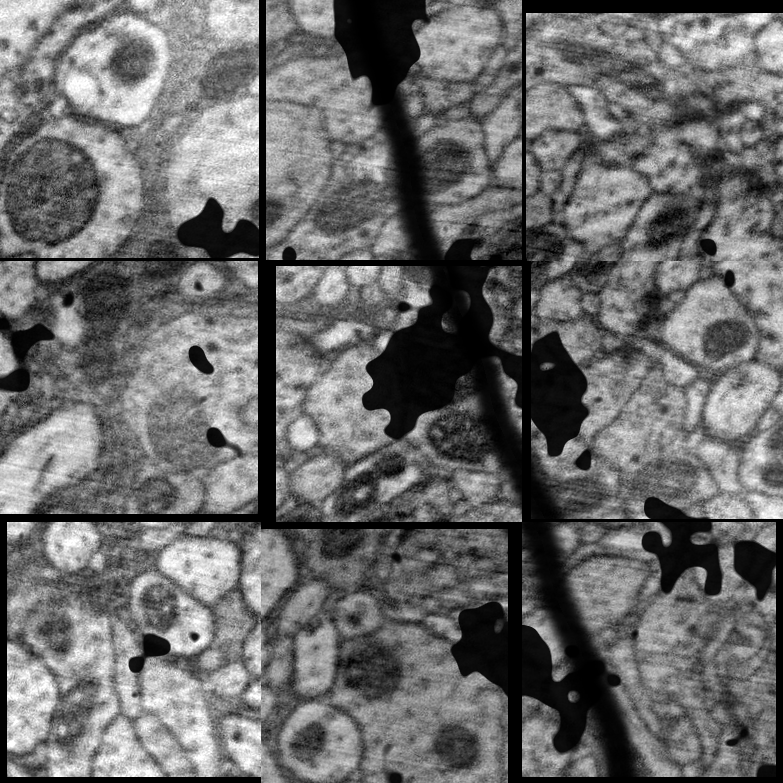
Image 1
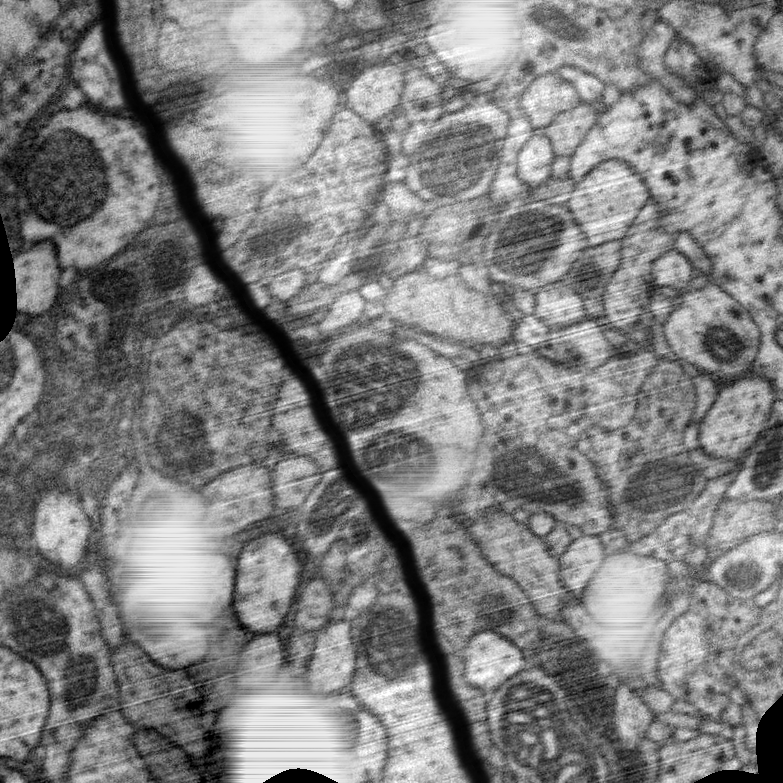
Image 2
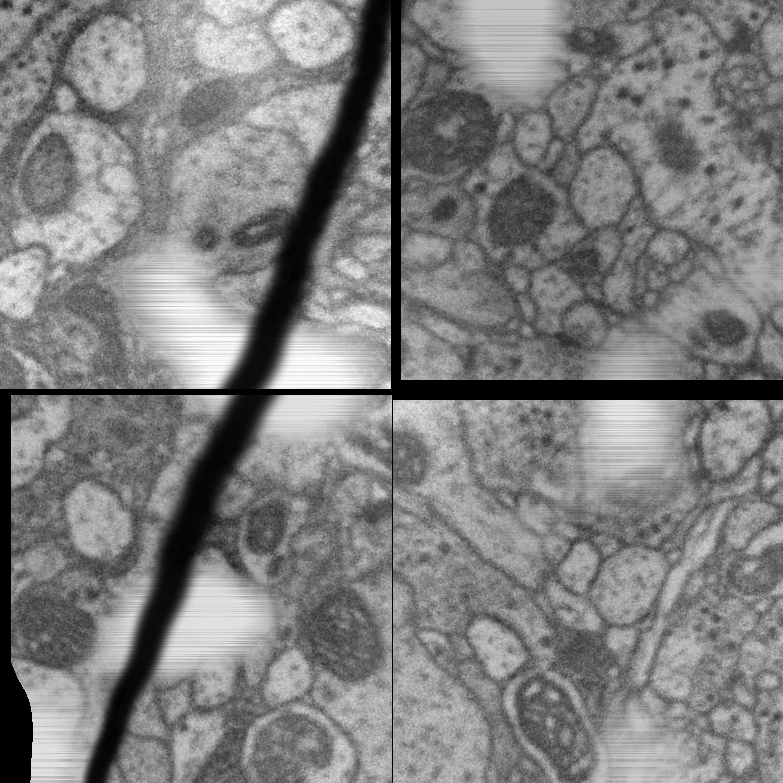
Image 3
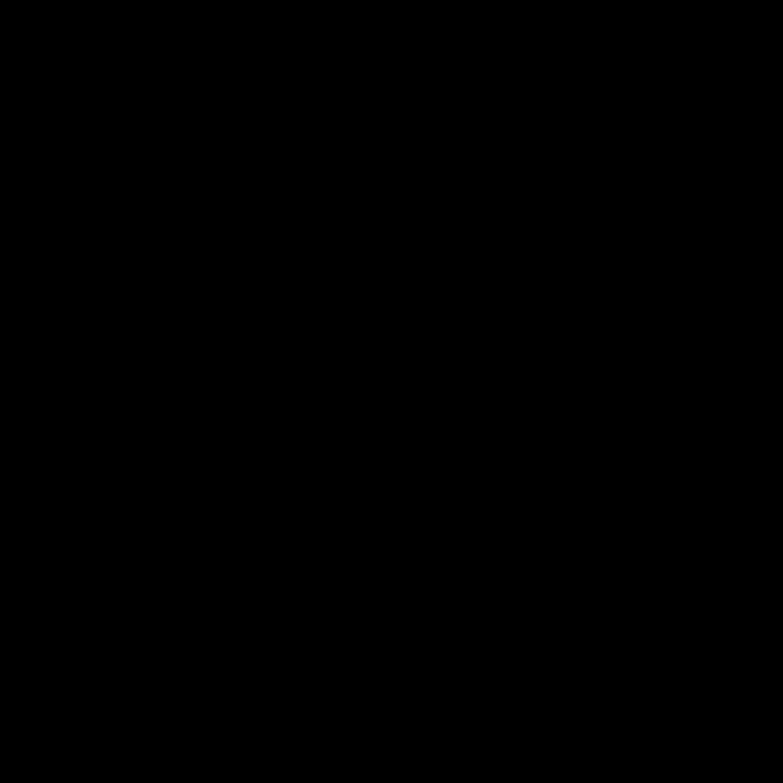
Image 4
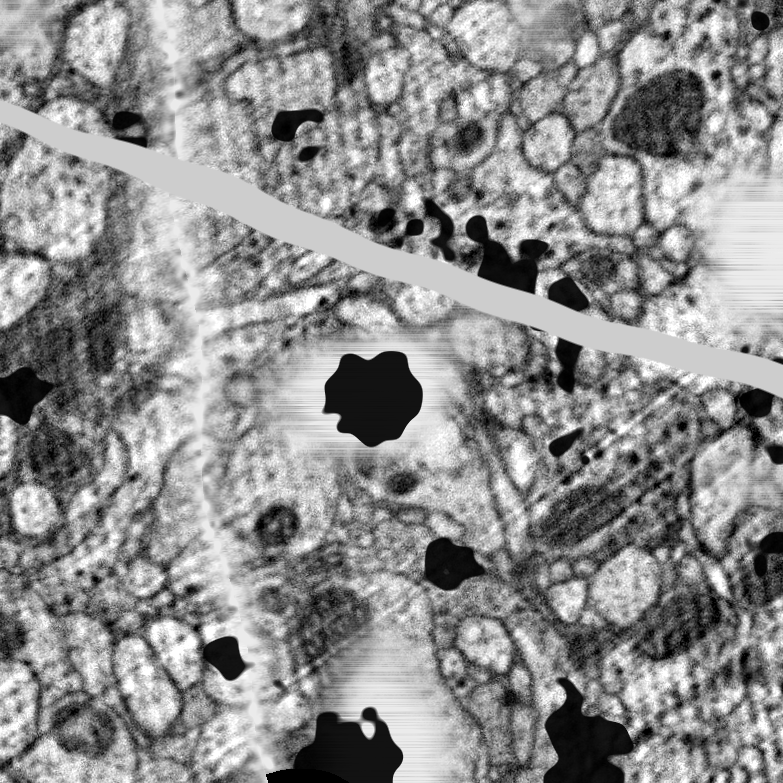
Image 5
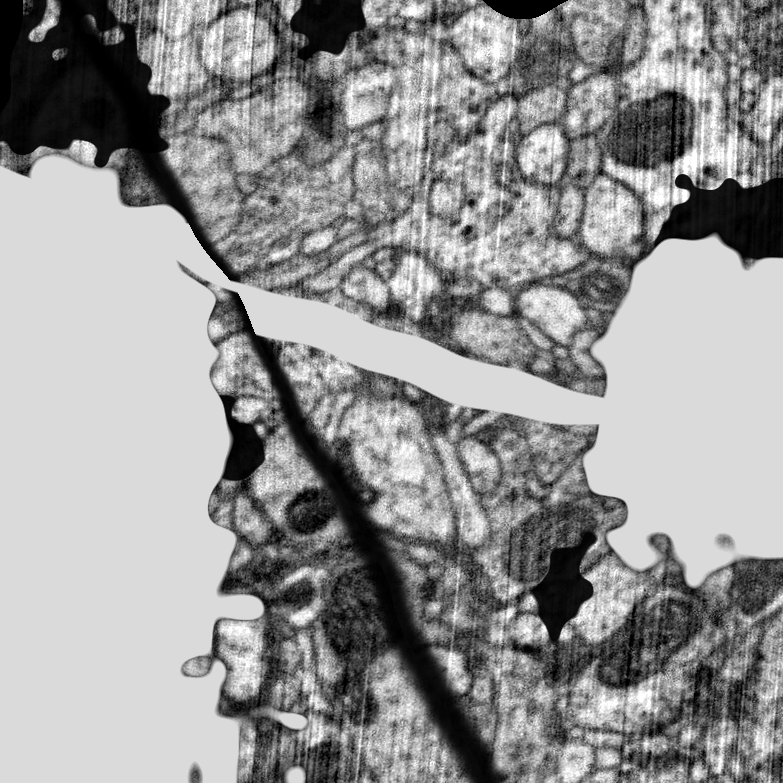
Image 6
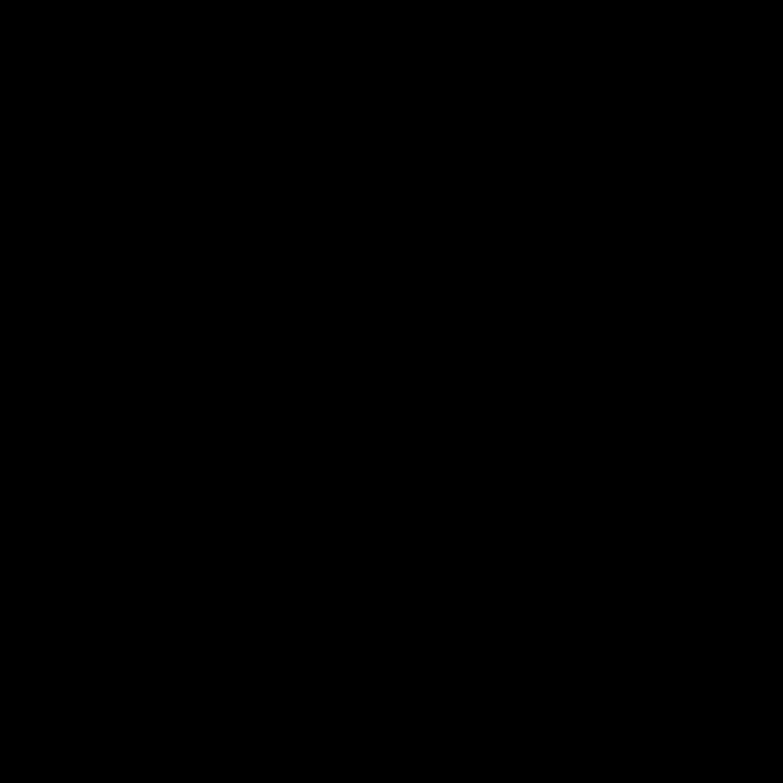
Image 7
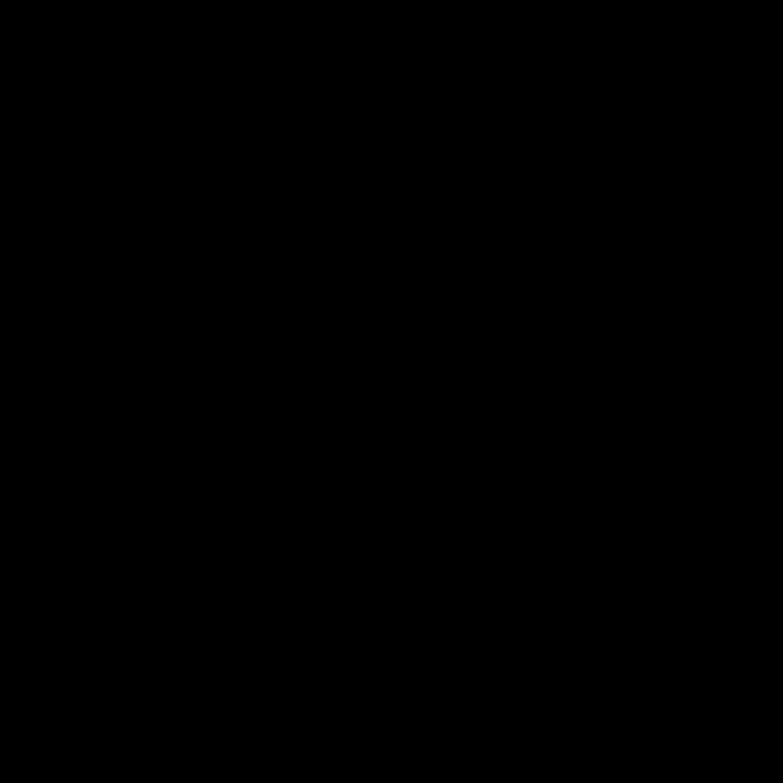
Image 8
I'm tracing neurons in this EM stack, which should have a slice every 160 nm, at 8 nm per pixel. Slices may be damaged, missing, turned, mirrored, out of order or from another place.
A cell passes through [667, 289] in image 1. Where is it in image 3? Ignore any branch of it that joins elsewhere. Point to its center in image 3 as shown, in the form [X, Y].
[667, 248]

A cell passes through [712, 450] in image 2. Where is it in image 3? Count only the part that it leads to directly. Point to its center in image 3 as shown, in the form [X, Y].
[741, 425]

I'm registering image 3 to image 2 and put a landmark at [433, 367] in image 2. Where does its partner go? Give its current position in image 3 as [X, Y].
[430, 340]

